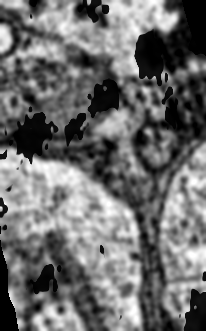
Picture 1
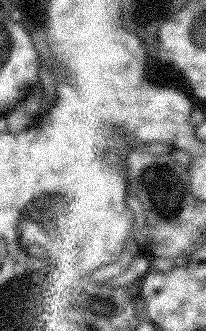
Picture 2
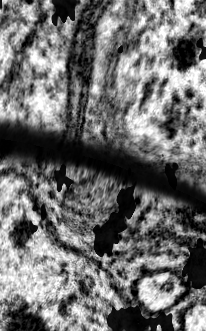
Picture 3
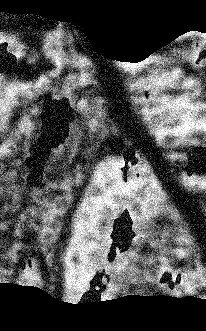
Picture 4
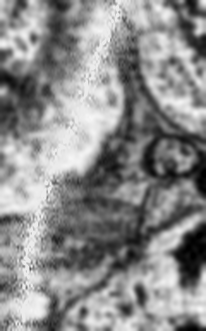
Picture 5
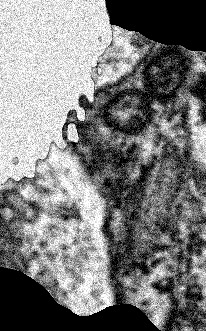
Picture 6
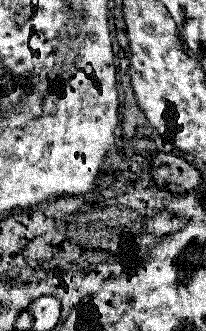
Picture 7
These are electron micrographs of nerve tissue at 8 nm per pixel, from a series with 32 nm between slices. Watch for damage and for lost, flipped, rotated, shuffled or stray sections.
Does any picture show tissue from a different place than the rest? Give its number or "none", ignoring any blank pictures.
2

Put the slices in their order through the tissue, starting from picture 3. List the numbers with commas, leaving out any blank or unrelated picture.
3, 4, 7, 5, 1, 6

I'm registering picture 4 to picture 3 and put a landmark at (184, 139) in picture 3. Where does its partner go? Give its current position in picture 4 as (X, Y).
(182, 239)

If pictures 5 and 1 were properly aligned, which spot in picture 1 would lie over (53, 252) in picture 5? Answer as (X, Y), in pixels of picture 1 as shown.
(29, 86)

